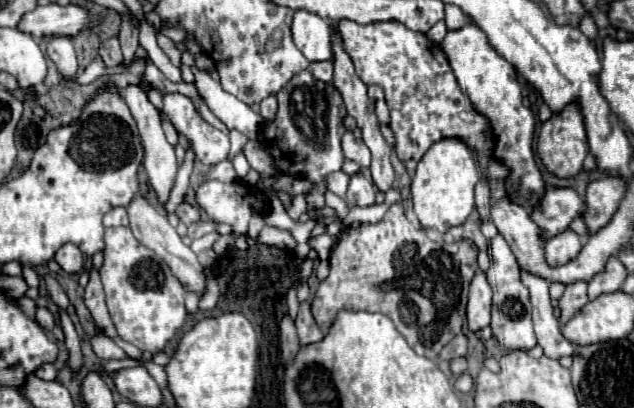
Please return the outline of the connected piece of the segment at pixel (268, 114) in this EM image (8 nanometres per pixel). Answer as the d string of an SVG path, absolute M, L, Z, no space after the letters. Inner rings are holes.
M271 95L271 97L267 97L267 99L261 101L261 117L265 121L273 121L275 113L277 113L277 99Z

